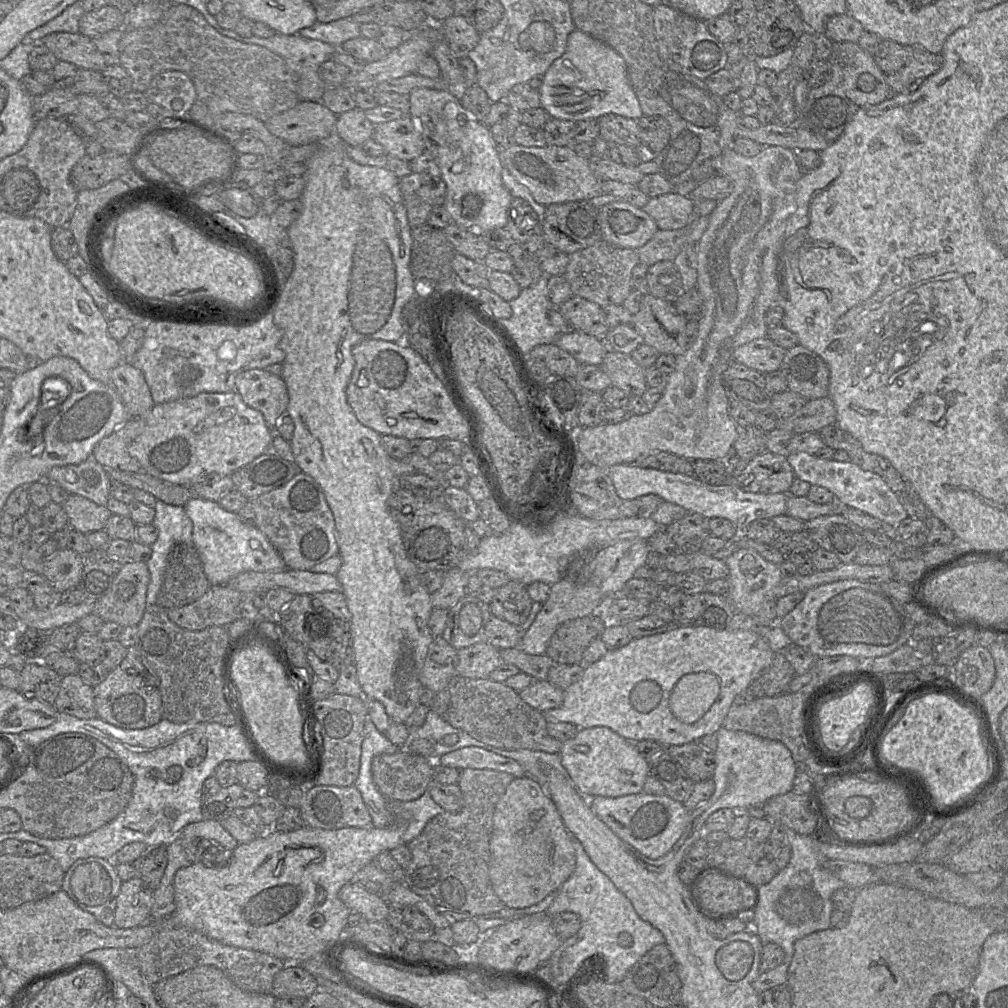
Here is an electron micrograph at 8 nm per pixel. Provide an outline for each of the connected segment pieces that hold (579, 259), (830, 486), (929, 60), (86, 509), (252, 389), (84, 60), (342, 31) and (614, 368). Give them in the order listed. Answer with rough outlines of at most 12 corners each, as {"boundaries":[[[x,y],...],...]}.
{"boundaries":[[[600,241],[569,254],[572,293],[601,307],[624,302],[637,250]],[[805,452],[797,479],[893,527],[908,517],[880,475]],[[882,40],[873,56],[896,94],[917,90],[942,54]],[[76,494],[62,505],[70,528],[85,534],[105,530],[112,515]],[[266,369],[236,377],[235,390],[275,433],[289,401]],[[57,32],[44,37],[59,61],[102,72],[93,39]],[[351,18],[316,21],[301,29],[302,37],[340,48],[360,35],[360,23]],[[608,350],[601,368],[629,396],[648,388],[645,368]]]}

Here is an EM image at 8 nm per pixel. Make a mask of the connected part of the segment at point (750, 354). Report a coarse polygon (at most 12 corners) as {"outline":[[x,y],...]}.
{"outline":[[765,337],[732,358],[760,373],[781,369],[785,349]]}

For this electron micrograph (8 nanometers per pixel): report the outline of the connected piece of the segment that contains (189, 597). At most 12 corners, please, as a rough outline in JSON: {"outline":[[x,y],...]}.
{"outline":[[173,543],[157,604],[166,610],[210,586],[194,544]]}

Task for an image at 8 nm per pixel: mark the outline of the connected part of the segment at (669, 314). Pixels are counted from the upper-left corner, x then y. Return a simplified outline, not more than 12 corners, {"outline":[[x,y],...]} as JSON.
{"outline":[[642,297],[633,328],[659,354],[687,348],[687,322],[673,303]]}

